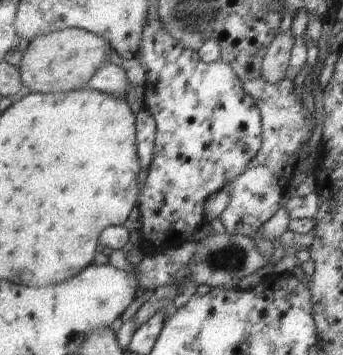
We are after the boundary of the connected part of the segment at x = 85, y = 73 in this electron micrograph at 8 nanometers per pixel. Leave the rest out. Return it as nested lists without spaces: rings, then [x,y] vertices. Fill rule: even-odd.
[[[71,27],[47,34],[39,34],[22,47],[21,64],[18,67],[20,80],[31,93],[69,92],[87,87],[93,72],[107,61],[107,52],[111,50],[109,42],[92,32]]]

